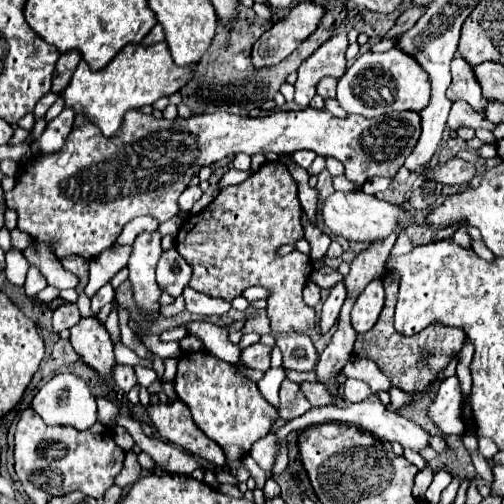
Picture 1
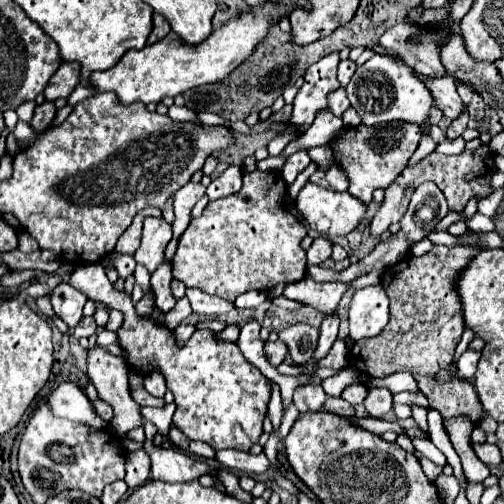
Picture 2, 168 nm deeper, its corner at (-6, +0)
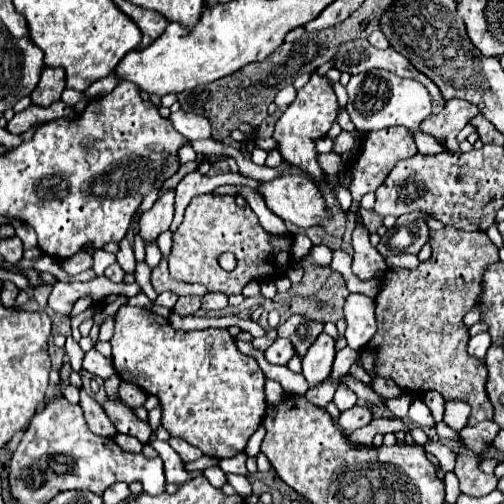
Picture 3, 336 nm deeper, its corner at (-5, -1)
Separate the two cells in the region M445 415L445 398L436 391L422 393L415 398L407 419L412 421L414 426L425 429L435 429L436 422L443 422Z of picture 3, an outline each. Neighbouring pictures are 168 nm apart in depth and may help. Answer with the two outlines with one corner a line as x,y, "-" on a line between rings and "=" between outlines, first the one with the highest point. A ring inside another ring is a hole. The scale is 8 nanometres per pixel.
428,391
427,393
422,393
420,396
422,401
425,402
425,405
431,410
435,422
443,422
445,415
445,398
439,393
436,393
436,391
=
421,396
415,398
415,401
413,401
413,404
409,407
407,419
412,421
414,426
425,429
435,429
436,427
431,410
429,410
429,407
422,401

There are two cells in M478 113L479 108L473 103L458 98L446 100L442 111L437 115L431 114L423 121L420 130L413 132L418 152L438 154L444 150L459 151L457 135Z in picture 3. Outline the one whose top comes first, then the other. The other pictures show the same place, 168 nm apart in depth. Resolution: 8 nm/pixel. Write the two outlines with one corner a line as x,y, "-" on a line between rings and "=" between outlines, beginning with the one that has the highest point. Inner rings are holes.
463,99
446,100
443,110
437,115
431,114
423,121
420,131
433,136
440,143
444,150
459,151
457,135
469,120
480,113
479,108
473,103
=
420,130
413,132
418,152
423,154
438,154
444,151
443,146
433,136
423,133

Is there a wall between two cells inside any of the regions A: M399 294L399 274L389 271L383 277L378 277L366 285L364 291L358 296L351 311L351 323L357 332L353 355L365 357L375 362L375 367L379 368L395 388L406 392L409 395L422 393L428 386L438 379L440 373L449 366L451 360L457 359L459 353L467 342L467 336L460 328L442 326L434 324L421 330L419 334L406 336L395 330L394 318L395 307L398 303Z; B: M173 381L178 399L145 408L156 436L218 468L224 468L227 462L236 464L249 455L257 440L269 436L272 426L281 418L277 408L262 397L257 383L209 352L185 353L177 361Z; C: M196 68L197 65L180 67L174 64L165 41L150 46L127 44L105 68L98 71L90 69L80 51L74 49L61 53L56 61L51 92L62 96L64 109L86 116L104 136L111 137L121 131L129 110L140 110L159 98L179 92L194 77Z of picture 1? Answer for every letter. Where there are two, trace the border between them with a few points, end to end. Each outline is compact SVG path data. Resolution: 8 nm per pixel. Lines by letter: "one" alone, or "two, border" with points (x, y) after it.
A: two, border (381, 277), (384, 289), (384, 303), (380, 314), (376, 322), (367, 331), (357, 333)
B: two, border (178, 399), (189, 410), (191, 418), (197, 427), (218, 445), (227, 461)
C: two, border (81, 58), (69, 81), (58, 94)

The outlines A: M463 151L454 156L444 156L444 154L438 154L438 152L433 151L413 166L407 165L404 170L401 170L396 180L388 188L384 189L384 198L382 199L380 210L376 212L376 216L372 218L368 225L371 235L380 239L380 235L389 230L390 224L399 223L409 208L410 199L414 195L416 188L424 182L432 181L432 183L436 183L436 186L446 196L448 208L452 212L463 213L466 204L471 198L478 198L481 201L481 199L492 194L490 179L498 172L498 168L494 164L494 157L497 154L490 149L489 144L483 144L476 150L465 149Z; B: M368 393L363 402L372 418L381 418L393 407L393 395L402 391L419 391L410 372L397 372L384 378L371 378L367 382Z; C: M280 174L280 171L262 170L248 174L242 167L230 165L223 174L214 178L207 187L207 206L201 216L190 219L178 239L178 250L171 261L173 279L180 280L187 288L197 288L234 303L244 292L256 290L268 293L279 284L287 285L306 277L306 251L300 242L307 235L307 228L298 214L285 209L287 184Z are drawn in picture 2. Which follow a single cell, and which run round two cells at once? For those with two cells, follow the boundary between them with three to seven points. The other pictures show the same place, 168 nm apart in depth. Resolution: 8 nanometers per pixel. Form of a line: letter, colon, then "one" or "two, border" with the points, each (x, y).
A: one
B: two, border (368, 387), (371, 385), (385, 386), (393, 394)
C: two, border (243, 172), (242, 185), (235, 193), (209, 201)

